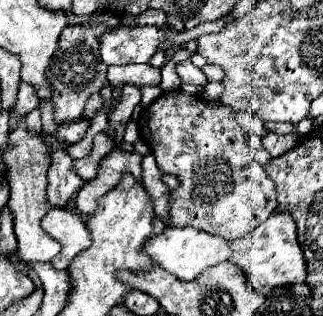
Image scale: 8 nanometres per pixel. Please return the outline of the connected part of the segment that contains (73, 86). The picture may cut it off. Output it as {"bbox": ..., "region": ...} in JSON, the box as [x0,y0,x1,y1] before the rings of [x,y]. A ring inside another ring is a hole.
{"bbox":[50,24,112,124],"region":[[[104,24],[94,26],[66,26],[64,34],[60,36],[58,50],[54,54],[52,66],[50,66],[50,84],[54,90],[52,102],[56,108],[56,122],[64,124],[68,120],[78,120],[88,96],[98,94],[102,86],[106,84],[106,66],[100,60],[100,36],[104,32],[110,32],[112,28]]]}

